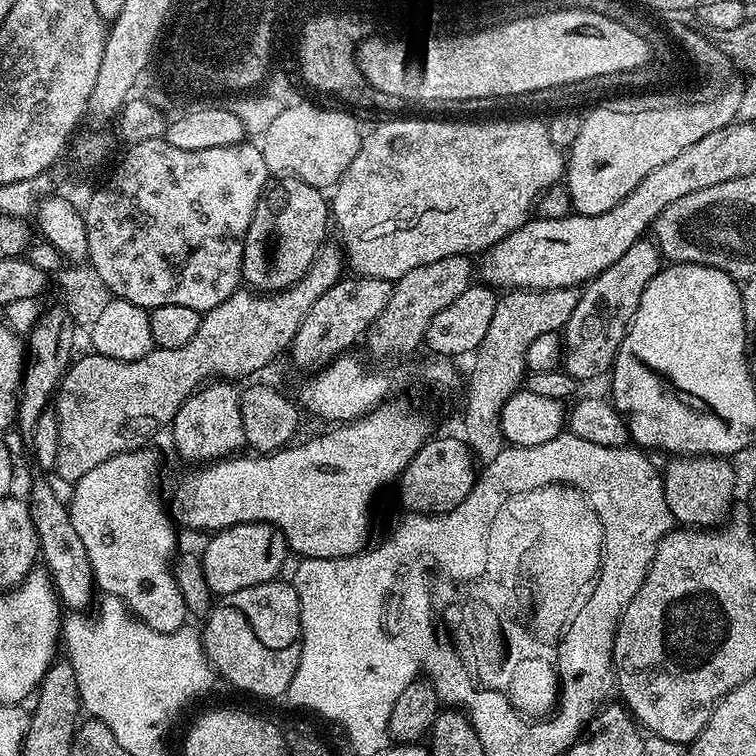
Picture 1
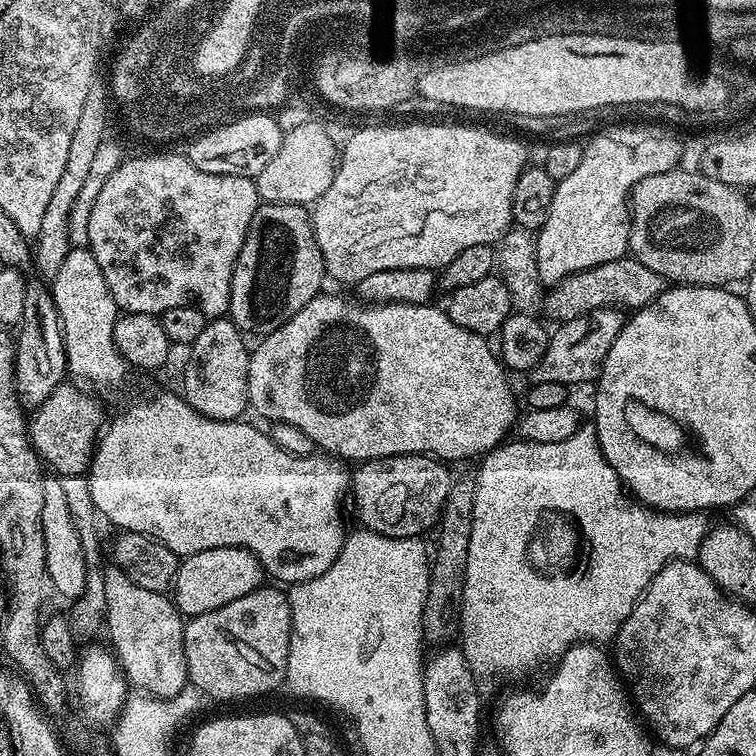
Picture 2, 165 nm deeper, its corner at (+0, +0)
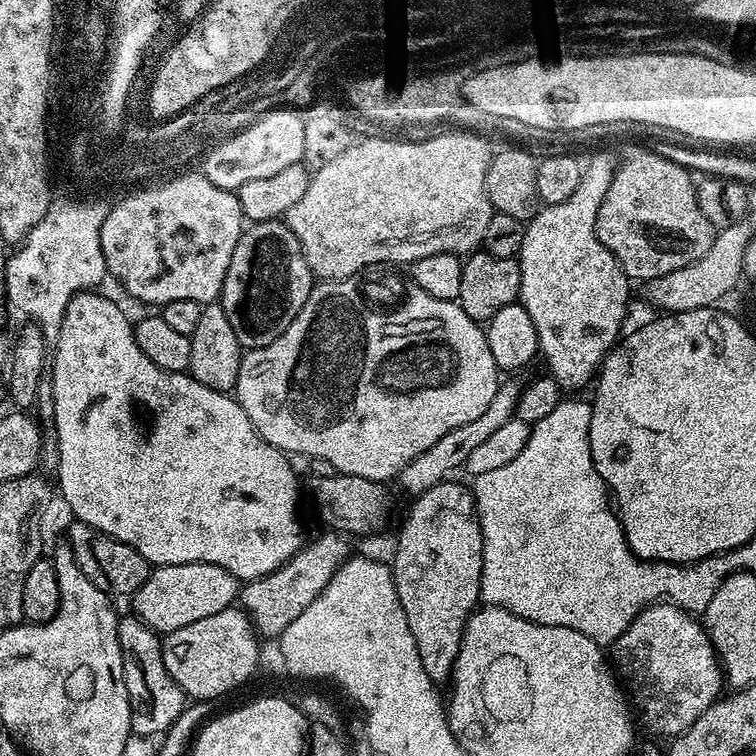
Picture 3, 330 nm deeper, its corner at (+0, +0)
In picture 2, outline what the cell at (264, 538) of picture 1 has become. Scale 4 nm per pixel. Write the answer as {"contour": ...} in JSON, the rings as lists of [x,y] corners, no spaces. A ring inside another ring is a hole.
{"contour":[[[245,548],[202,550],[179,561],[170,596],[181,616],[191,618],[198,614],[210,614],[210,610],[218,610],[218,606],[226,606],[226,602],[234,602],[234,598],[250,594],[265,580],[264,568],[258,558]]]}

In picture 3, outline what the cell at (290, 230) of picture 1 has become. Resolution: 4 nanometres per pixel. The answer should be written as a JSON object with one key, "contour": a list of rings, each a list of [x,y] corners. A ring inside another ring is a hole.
{"contour":[[[283,219],[257,220],[245,227],[238,246],[234,246],[234,258],[230,258],[230,266],[226,270],[225,284],[221,288],[218,303],[226,310],[230,326],[234,326],[234,334],[241,349],[251,350],[274,342],[274,338],[278,338],[278,334],[282,334],[282,330],[286,330],[286,326],[294,322],[298,310],[302,310],[313,287],[314,277],[302,254],[302,246]]]}

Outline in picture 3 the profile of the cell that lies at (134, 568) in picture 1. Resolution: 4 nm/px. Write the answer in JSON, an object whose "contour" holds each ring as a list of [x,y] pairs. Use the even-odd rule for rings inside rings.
{"contour":[[[127,615],[119,617],[116,629],[122,650],[122,666],[130,702],[132,730],[137,736],[159,737],[167,732],[184,712],[186,697],[184,691],[174,682],[174,678],[170,678],[166,670],[166,662],[162,662],[161,637],[147,624],[143,624],[139,616]]]}

